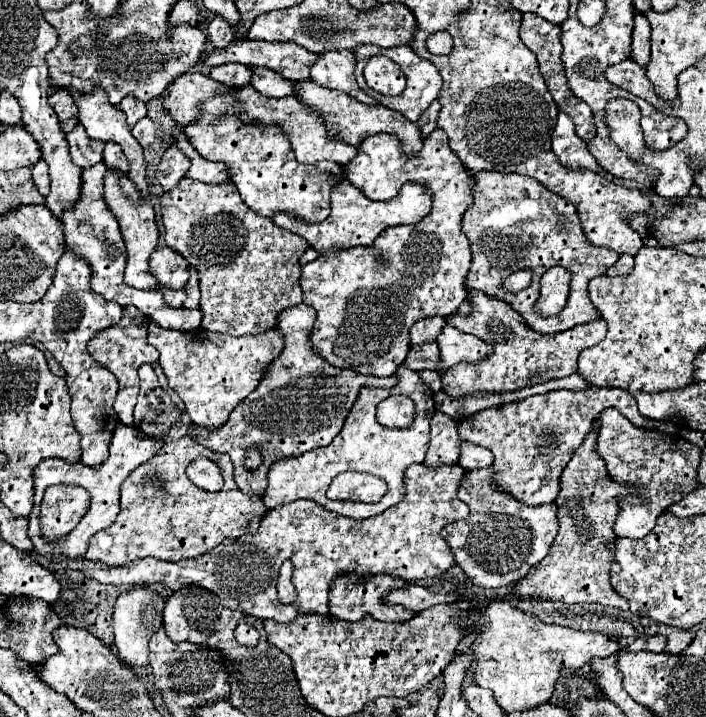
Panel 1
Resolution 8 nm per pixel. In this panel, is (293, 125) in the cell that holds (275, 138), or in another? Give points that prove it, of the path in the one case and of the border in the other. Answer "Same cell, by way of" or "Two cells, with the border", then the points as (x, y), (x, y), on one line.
Two cells, with the border (241, 119), (243, 123), (256, 121), (262, 124), (277, 124), (279, 127), (282, 127), (290, 139), (296, 160), (307, 165)

